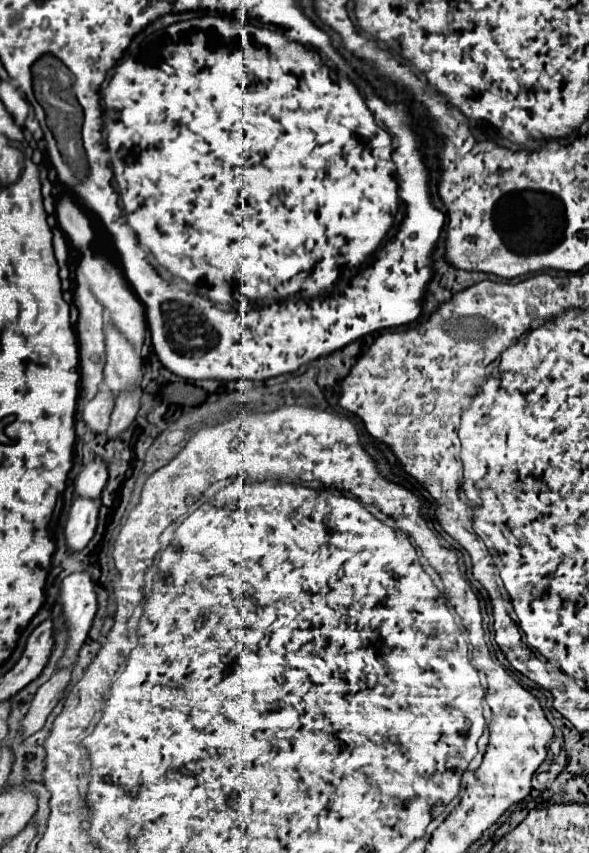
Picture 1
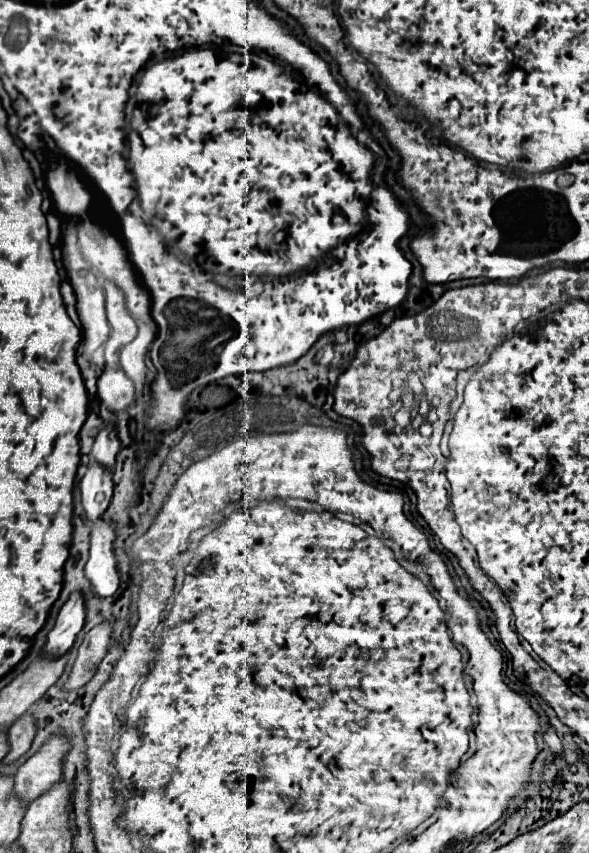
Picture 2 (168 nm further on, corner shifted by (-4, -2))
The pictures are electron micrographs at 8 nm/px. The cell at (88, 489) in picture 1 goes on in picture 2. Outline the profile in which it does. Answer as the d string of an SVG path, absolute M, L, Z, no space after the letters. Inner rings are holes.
M105 426L97 438L95 438L95 444L93 444L93 450L91 450L91 456L95 460L99 460L105 468L113 468L115 464L115 456L121 448L121 442L119 442L119 436L117 436L117 430L115 426Z

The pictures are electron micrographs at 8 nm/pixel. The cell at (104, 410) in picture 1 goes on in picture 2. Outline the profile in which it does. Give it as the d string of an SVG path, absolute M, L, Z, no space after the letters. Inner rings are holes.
M107 368L97 382L97 394L111 412L125 410L135 402L135 384L121 368Z

